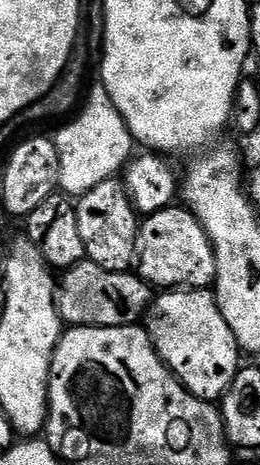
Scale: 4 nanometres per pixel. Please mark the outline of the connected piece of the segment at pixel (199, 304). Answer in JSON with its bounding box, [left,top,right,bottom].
[144,290,240,402]

